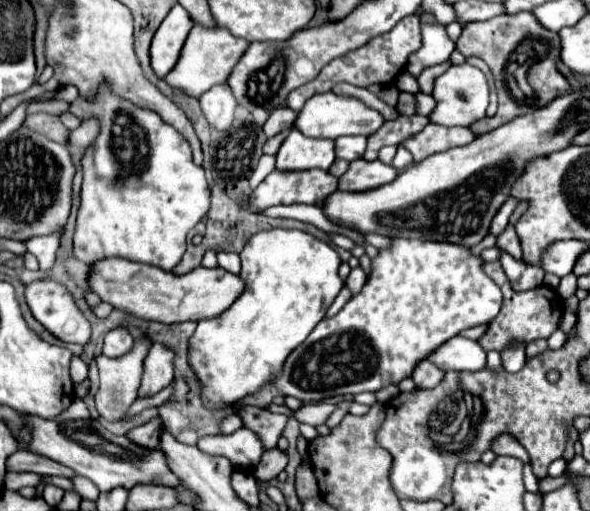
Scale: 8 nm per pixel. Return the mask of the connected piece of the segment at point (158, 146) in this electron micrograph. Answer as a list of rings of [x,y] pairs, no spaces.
[[[105,85],[93,101],[77,97],[69,109],[81,121],[89,115],[97,115],[101,121],[101,133],[95,143],[83,155],[83,187],[81,205],[77,215],[77,229],[73,237],[73,253],[79,261],[91,265],[107,257],[123,257],[137,263],[155,265],[163,271],[171,271],[185,253],[187,233],[205,217],[210,207],[210,189],[201,167],[191,159],[191,147],[187,139],[173,127],[165,125],[161,117],[147,109],[137,109],[129,101],[113,97]]]

